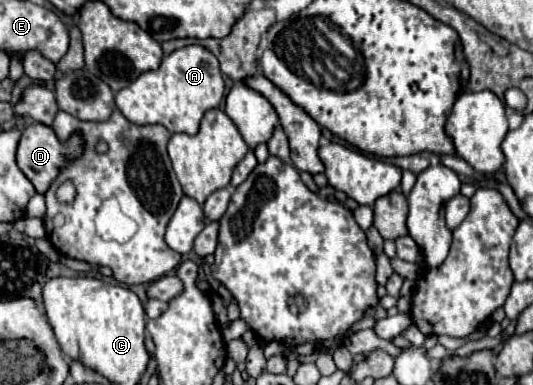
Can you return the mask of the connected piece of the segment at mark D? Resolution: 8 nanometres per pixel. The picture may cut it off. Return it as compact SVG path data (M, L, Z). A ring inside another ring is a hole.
M32 123L22 131L22 137L18 143L18 167L32 181L34 189L38 193L44 193L50 187L50 183L56 179L60 169L66 165L66 161L74 159L80 151L82 151L82 145L78 137L72 137L68 143L60 143L48 125Z

